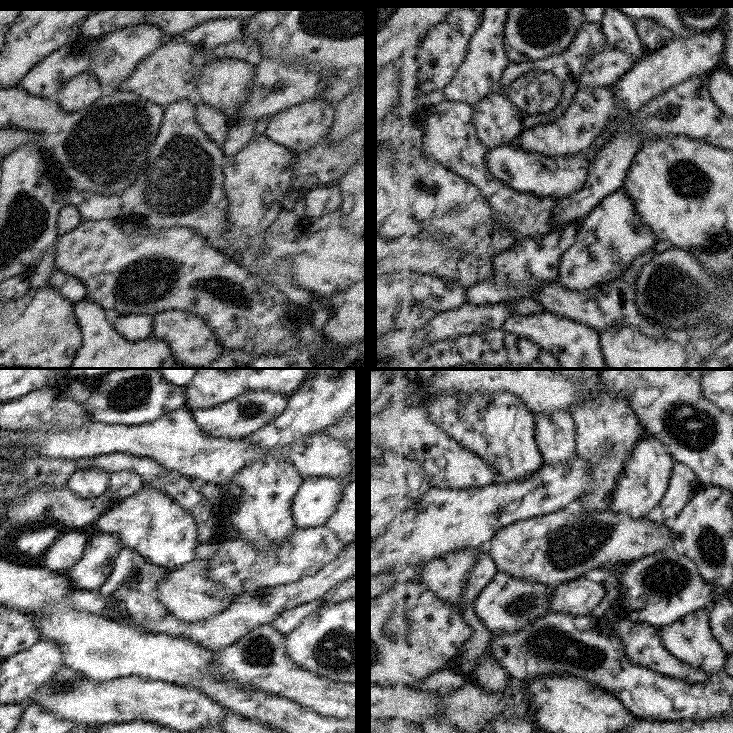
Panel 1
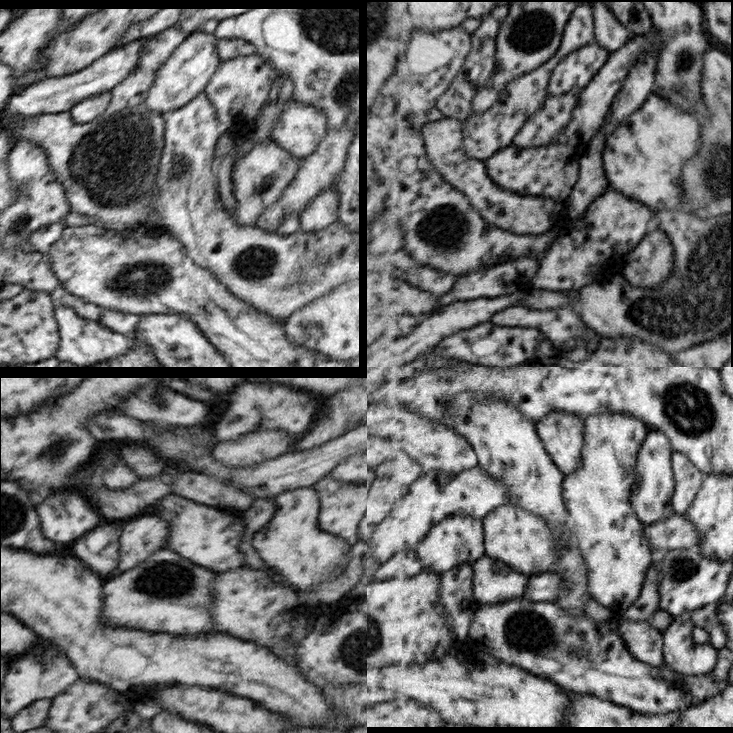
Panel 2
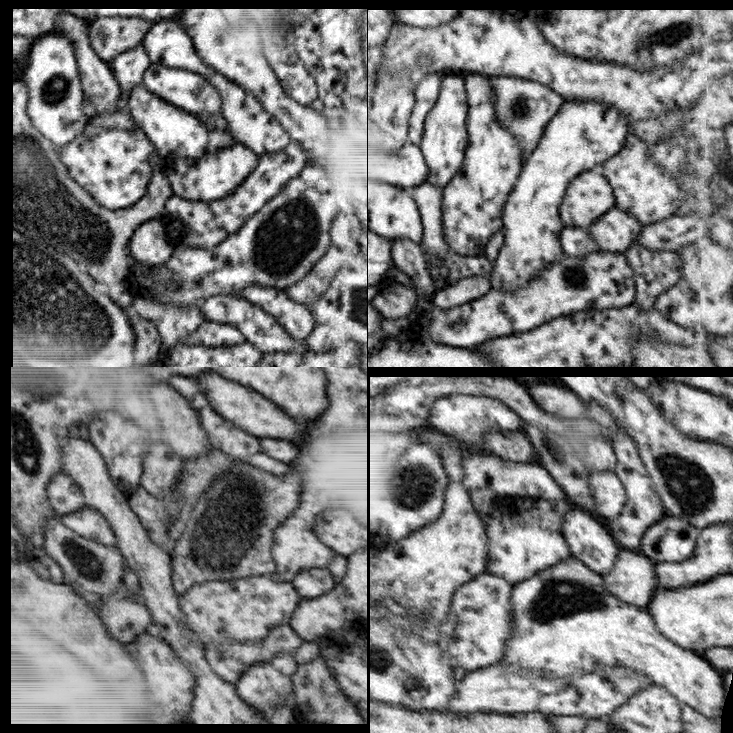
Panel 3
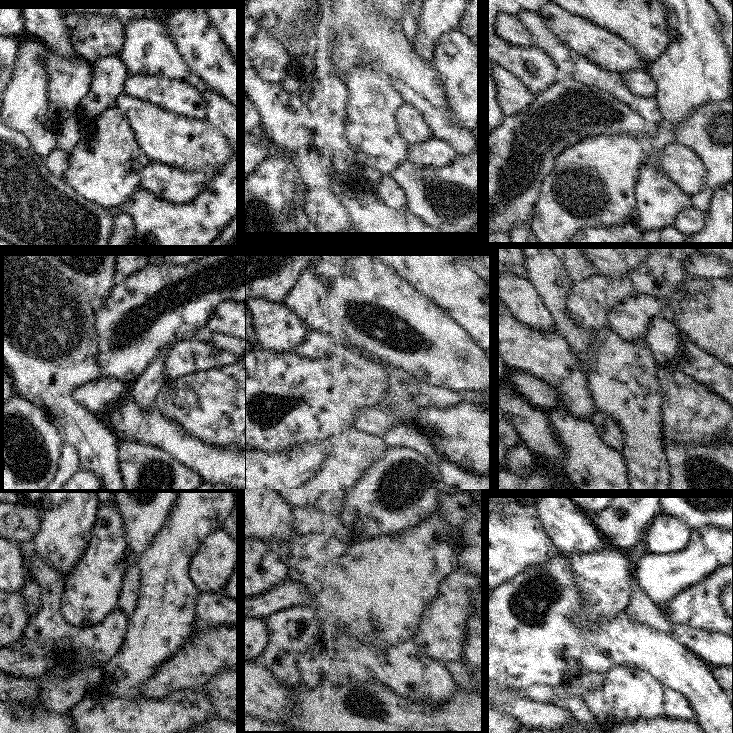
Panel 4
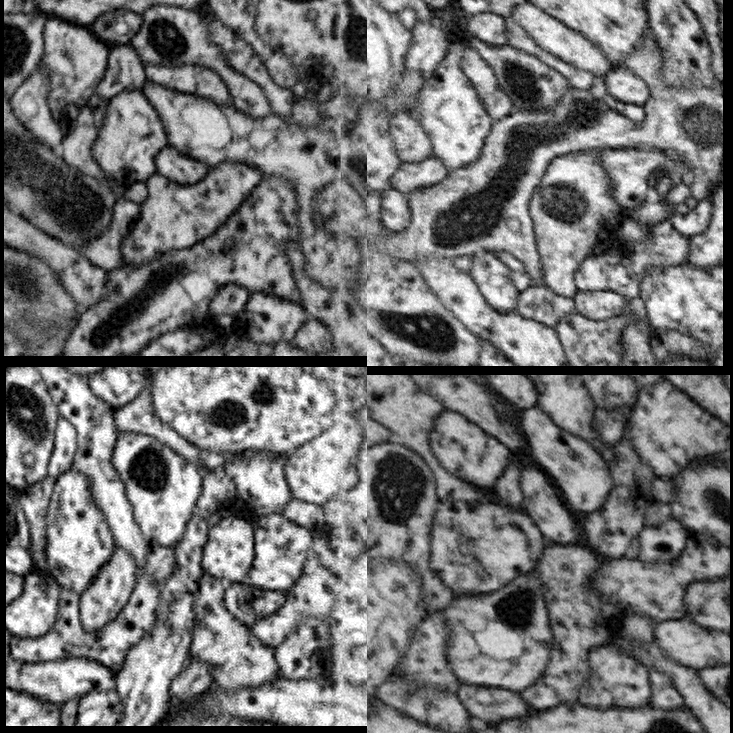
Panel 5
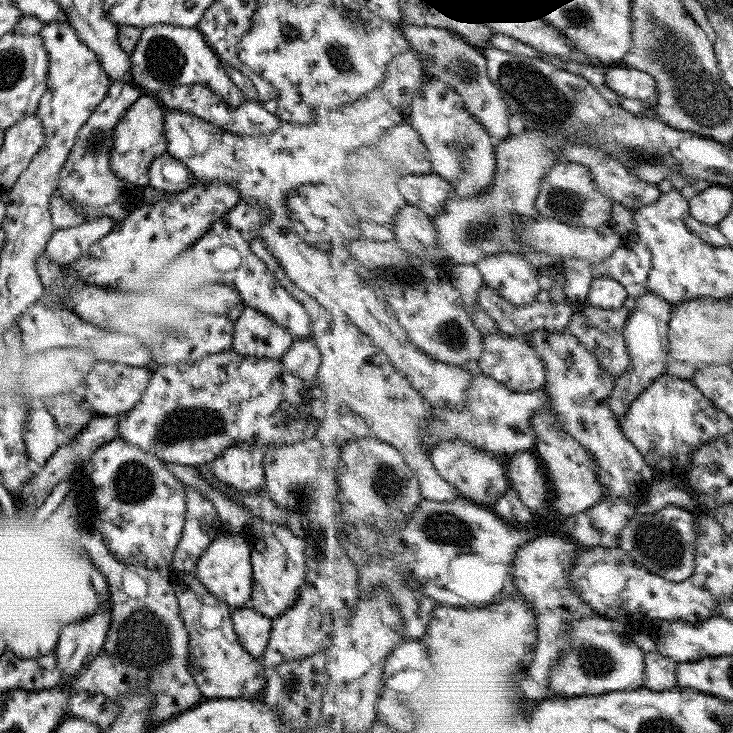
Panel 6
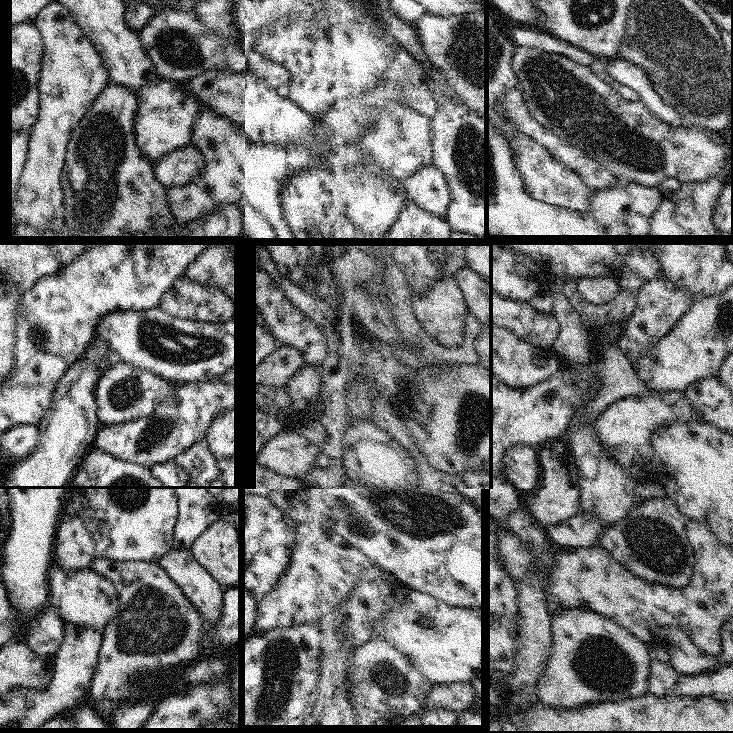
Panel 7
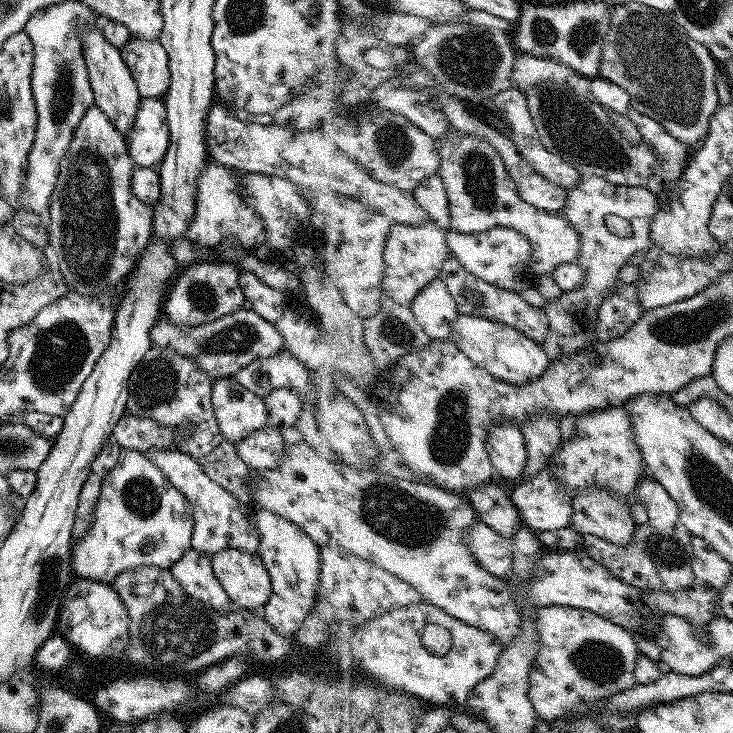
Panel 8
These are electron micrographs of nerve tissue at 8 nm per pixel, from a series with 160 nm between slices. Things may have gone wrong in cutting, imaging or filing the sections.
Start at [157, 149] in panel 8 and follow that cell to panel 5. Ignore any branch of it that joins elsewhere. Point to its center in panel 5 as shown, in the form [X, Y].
[131, 135]

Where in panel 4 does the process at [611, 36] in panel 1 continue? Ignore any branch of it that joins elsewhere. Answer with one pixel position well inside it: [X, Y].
[109, 76]

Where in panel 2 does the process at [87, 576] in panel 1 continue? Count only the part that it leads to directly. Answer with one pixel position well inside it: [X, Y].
[140, 537]

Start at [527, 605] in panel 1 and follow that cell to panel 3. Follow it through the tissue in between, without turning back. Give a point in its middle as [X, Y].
[615, 232]

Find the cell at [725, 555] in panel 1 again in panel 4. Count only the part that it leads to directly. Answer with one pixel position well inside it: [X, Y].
[28, 445]

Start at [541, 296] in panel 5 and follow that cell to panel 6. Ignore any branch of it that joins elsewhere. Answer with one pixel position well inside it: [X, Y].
[523, 322]

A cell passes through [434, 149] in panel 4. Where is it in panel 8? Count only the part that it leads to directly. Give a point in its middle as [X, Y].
[432, 193]

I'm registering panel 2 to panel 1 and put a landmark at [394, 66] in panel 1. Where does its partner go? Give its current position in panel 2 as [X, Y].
[390, 73]

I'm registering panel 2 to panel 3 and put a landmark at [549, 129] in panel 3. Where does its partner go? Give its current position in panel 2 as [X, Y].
[548, 472]

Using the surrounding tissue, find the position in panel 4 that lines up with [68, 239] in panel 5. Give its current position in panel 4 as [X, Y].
[67, 261]

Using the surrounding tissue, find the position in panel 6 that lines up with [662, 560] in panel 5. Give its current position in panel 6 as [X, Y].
[668, 549]

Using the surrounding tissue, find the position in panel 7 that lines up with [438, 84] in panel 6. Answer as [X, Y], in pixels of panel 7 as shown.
[457, 70]

